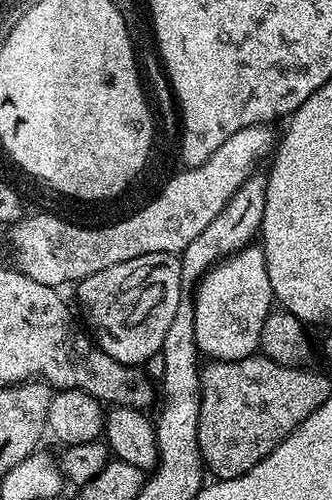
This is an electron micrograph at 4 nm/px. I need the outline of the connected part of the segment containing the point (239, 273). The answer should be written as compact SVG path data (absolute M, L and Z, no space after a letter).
M260 245L244 246L237 253L222 258L196 283L195 290L197 299L192 299L191 305L198 351L215 362L254 357L261 344L263 324L275 306L271 280L267 276L265 251Z

